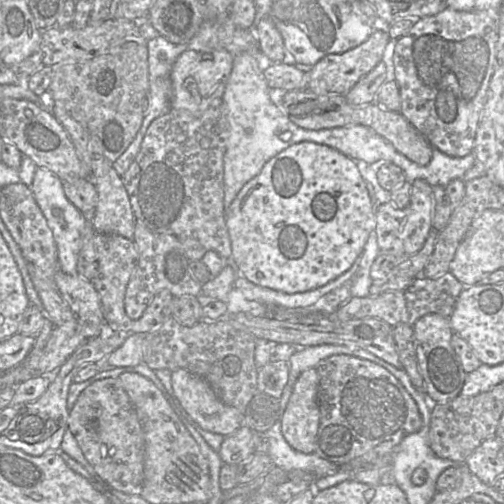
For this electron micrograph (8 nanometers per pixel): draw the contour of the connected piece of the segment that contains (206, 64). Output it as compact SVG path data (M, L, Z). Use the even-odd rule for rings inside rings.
M187 49L180 54L172 66L170 79L172 84L171 109L188 110L200 117L217 99L221 99L233 67L234 55L225 49L216 49L212 53L195 52Z

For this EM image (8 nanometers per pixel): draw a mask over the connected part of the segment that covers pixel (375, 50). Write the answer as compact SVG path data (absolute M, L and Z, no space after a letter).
M377 30L359 46L342 54L325 56L310 68L306 90L318 95L346 95L357 82L382 61L386 46L391 42L388 31Z

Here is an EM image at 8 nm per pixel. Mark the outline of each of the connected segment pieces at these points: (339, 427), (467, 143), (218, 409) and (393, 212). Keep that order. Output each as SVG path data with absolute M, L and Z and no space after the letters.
M336 354L321 360L318 373L319 426L315 438L314 453L336 465L346 465L367 453L391 453L409 434L418 432L423 425L419 407L401 382L384 367L355 356Z
M444 6L444 8L438 14L418 19L405 35L401 36L393 43L393 64L395 71L394 81L396 81L400 92L400 114L403 115L410 122L410 124L426 138L433 149L437 149L446 155L452 157L464 157L473 152L480 113L486 101L489 83L495 66L499 19L500 9L487 9L483 11L468 12L457 11Z
M184 369L171 373L174 396L202 429L227 436L243 425L242 413L223 403L201 377Z
M425 180L411 183L410 203L400 209L391 202L379 205L375 210L375 233L380 253L414 255L424 245L432 229L434 188Z

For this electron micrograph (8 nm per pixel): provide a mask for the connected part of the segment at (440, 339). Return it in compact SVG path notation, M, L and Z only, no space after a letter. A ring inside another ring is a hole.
M436 313L426 314L413 324L414 342L419 371L424 381L424 392L436 403L446 403L457 397L467 373L451 346L454 331L449 318Z

